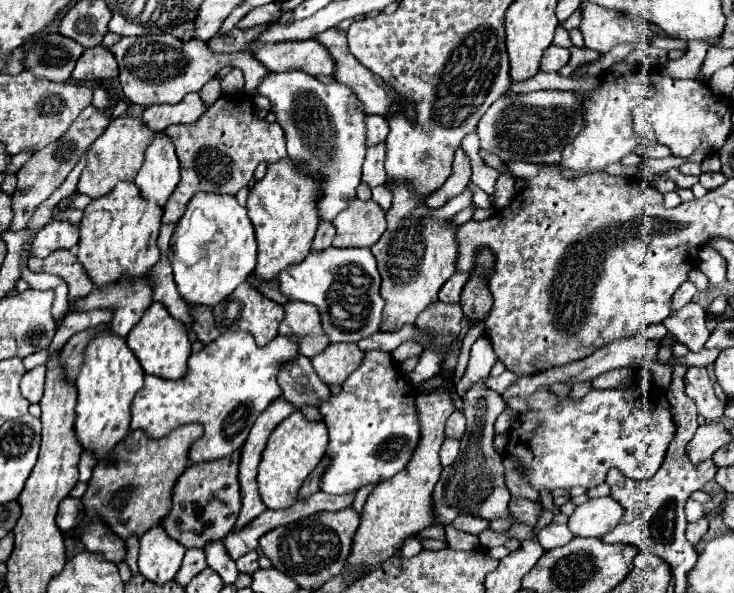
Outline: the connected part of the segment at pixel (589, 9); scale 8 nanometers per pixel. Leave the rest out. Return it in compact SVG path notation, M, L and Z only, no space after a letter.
M582 2L582 22L579 26L586 48L600 54L624 42L650 42L656 34L642 20L630 20L622 12L604 10L594 2Z

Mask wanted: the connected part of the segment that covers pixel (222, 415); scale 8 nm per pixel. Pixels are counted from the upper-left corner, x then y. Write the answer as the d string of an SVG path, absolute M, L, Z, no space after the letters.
M228 330L188 358L186 378L164 380L158 376L144 376L144 388L132 402L130 428L142 430L148 438L158 440L178 426L198 422L204 426L204 434L190 446L188 464L228 458L242 448L256 418L282 394L276 384L276 374L284 362L296 356L298 346L290 338L276 336L270 344L260 348L250 334Z

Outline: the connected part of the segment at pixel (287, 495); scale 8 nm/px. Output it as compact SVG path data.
M300 410L282 420L268 438L258 466L258 492L266 508L288 508L296 502L304 478L318 466L328 446L328 430L322 420L306 420Z

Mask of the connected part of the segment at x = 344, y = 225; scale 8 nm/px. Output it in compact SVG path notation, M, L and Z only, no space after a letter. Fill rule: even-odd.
M354 198L346 210L342 210L336 218L334 218L334 228L336 228L336 236L334 236L334 248L370 248L374 246L380 236L386 230L386 218L384 212L380 210L380 206L372 200L362 202L358 198Z

